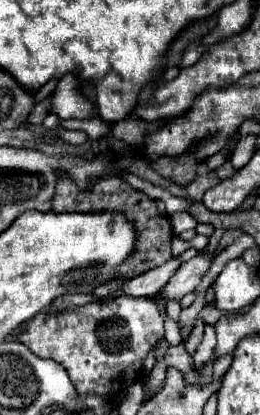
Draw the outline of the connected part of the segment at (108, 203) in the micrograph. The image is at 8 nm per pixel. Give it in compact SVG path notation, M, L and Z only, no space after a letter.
M66 175L60 177L60 181L56 185L56 195L52 199L52 211L54 213L112 211L112 213L122 213L126 217L126 221L130 221L134 225L134 229L136 229L136 245L134 245L132 253L124 259L124 265L120 265L120 269L116 269L114 279L138 277L138 275L162 265L164 261L172 259L170 241L174 237L174 231L172 231L168 215L160 213L156 209L156 203L148 195L144 195L142 191L136 191L134 187L130 187L126 181L122 181L118 177L106 177L104 181L98 181L92 191L80 191L74 185L74 181L70 181Z

